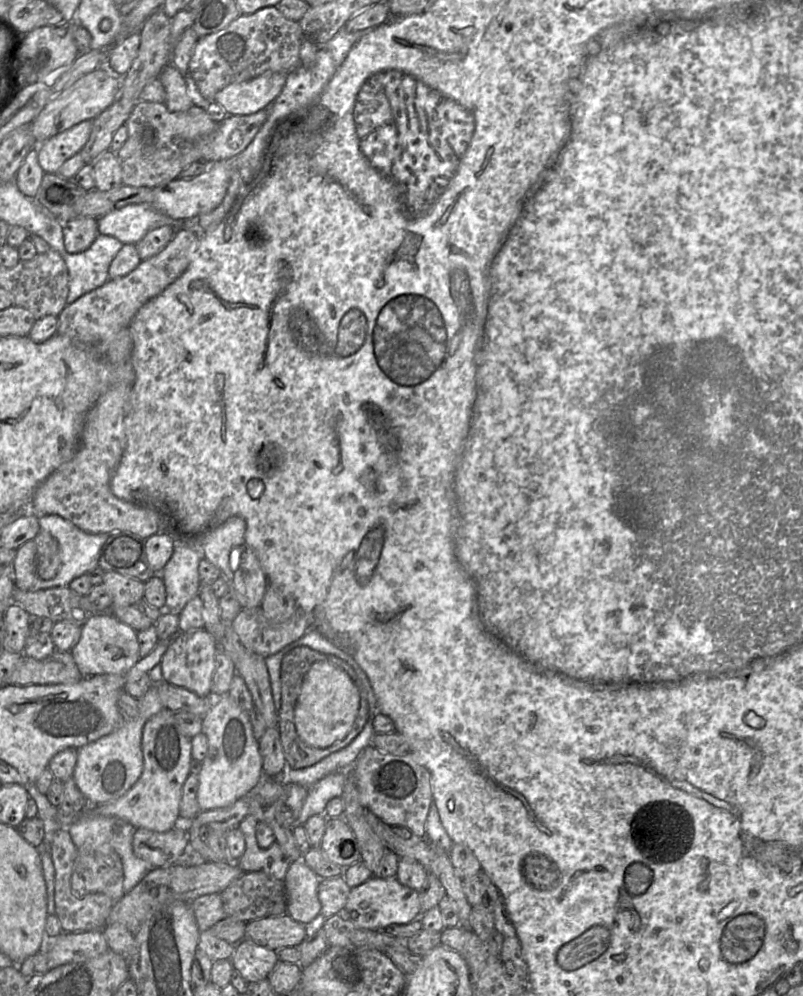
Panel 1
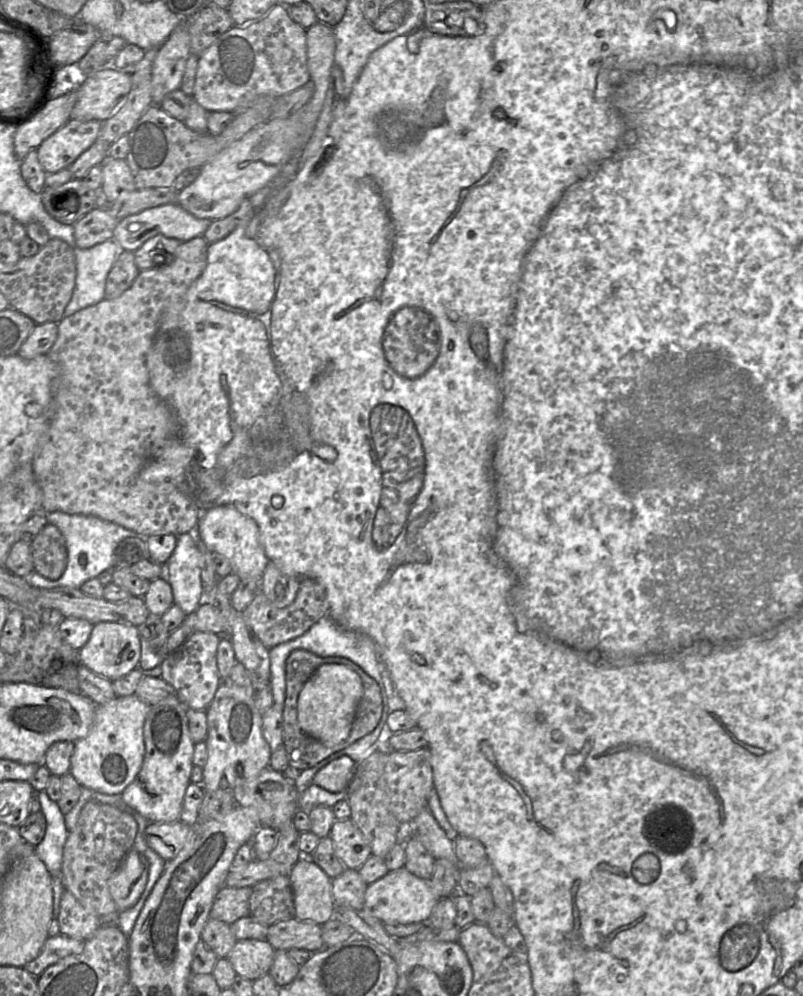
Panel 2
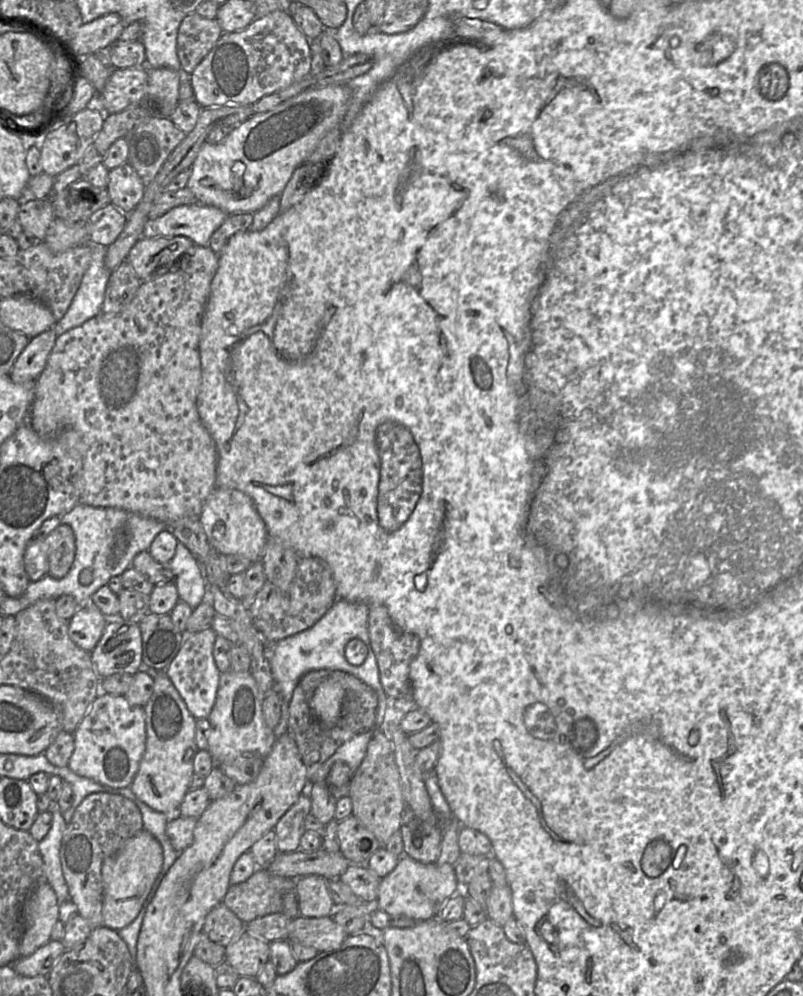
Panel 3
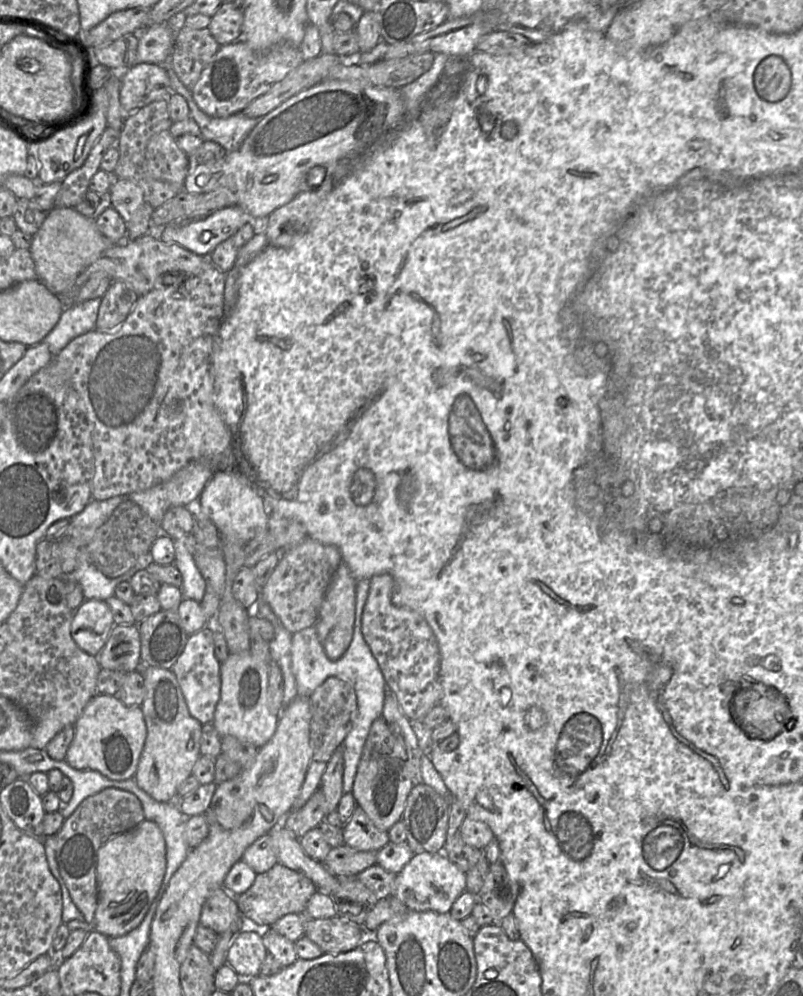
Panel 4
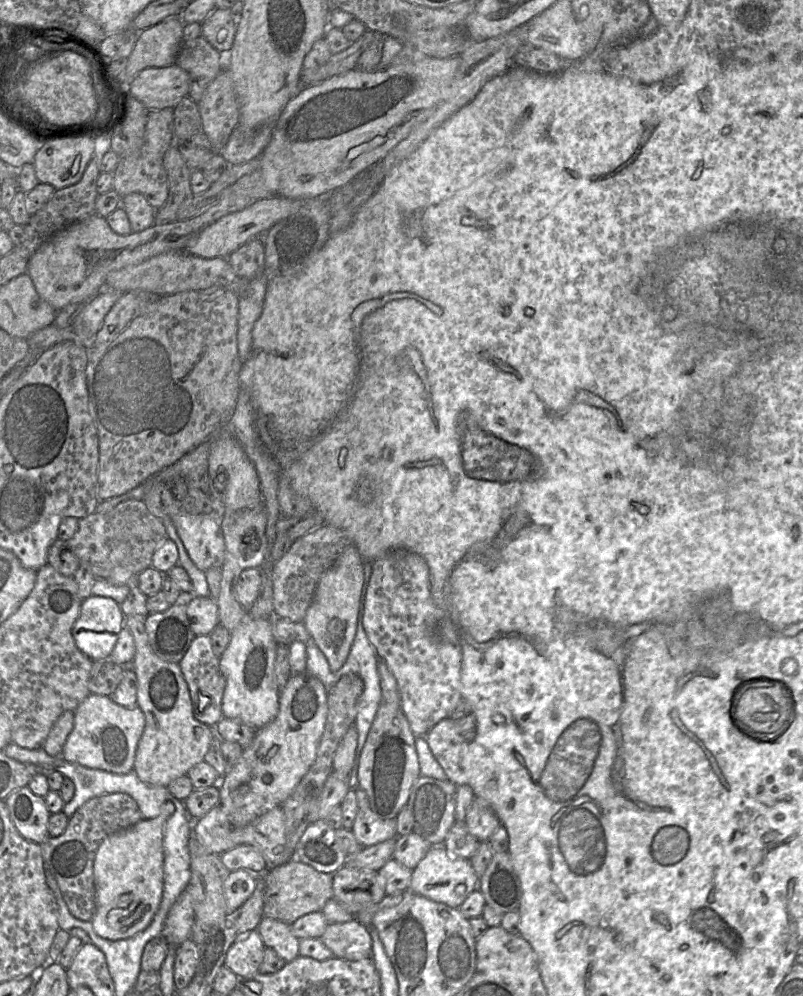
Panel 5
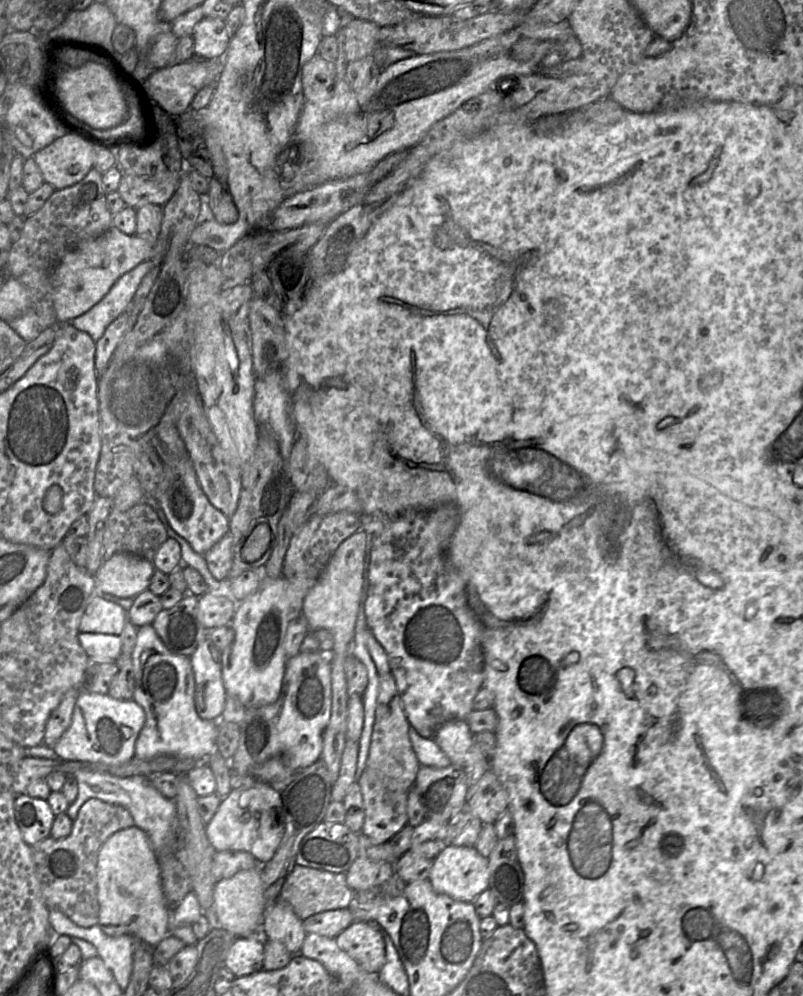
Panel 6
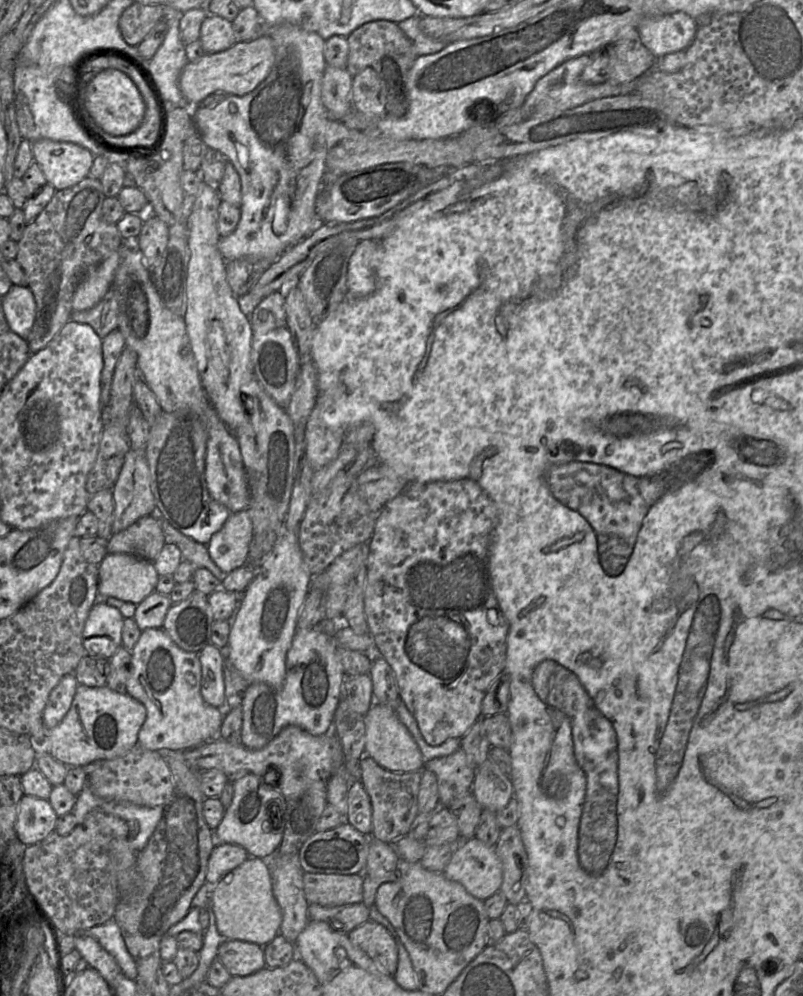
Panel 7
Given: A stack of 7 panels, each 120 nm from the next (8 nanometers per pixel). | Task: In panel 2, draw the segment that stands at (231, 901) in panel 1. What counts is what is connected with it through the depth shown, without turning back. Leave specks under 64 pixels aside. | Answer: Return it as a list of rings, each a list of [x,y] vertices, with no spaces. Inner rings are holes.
[[[279,875],[253,885],[249,916],[266,926],[295,917],[294,894],[288,876]]]

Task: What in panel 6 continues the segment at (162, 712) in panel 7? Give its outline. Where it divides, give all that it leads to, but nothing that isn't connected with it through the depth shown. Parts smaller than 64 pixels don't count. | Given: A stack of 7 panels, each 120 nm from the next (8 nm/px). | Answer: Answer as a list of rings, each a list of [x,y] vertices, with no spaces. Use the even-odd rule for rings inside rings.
[[[143,625],[137,629],[137,640],[131,660],[135,680],[133,700],[143,707],[146,714],[146,722],[135,743],[135,756],[139,759],[150,759],[162,754],[171,754],[206,760],[217,747],[218,722],[204,720],[196,712],[195,678],[190,657],[172,653],[152,625]]]

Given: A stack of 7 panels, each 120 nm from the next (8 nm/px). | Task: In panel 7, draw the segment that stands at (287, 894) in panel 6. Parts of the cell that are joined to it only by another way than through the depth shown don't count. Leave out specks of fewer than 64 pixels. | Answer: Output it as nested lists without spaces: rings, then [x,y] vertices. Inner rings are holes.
[[[303,874],[307,902],[324,907],[360,903],[363,900],[363,874]]]

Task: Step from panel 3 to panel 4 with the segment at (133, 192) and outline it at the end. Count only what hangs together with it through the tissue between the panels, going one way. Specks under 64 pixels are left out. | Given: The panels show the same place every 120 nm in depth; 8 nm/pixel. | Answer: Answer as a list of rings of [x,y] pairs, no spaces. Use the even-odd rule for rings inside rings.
[[[113,179],[109,191],[111,206],[121,215],[126,223],[145,202],[143,190],[131,180]]]

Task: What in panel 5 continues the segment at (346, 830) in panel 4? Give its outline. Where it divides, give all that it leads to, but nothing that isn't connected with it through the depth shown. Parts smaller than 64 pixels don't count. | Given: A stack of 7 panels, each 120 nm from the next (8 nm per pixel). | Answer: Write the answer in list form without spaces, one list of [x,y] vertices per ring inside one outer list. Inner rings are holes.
[[[356,789],[357,815],[351,829],[358,843],[370,847],[389,839],[396,839],[397,821],[394,819],[381,819],[371,809],[366,792]]]

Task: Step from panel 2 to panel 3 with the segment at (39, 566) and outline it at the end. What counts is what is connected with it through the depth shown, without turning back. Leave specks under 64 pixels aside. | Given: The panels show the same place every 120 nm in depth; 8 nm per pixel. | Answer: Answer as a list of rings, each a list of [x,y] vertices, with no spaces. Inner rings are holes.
[[[61,523],[47,535],[44,542],[47,545],[48,575],[60,579],[67,574],[74,561],[74,532],[71,526]]]

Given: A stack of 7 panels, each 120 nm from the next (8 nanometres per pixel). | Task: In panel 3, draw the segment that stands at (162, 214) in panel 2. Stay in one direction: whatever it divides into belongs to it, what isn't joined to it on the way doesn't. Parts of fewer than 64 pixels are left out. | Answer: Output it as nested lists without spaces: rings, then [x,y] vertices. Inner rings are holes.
[[[181,205],[172,208],[156,219],[149,219],[145,223],[142,237],[184,236],[195,245],[208,246],[211,235],[228,216],[221,209],[212,206]]]

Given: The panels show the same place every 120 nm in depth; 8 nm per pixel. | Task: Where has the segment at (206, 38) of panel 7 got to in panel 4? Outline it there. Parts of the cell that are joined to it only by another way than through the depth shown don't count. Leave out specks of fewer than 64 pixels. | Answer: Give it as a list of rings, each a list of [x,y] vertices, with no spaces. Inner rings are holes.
[[[223,2],[210,17],[207,28],[219,46],[223,46],[239,40],[243,19],[242,8],[233,2]]]

